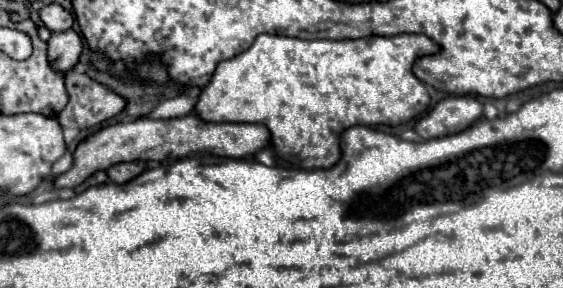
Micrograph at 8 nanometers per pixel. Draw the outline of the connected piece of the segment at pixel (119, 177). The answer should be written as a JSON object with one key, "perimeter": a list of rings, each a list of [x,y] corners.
{"perimeter":[[[130,162],[130,164],[118,164],[106,170],[108,178],[116,184],[124,184],[132,178],[136,178],[138,174],[142,174],[146,170],[146,162]]]}

